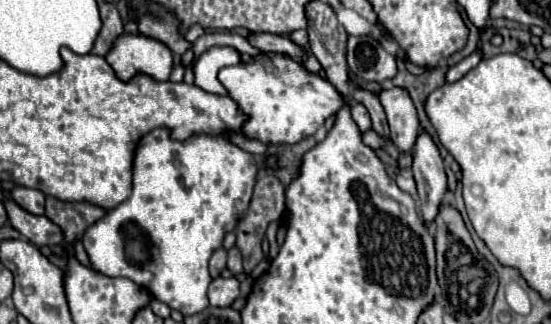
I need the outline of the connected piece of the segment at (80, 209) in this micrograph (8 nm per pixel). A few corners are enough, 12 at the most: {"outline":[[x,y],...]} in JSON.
{"outline":[[49,196],[45,216],[67,242],[81,238],[105,210]]}

